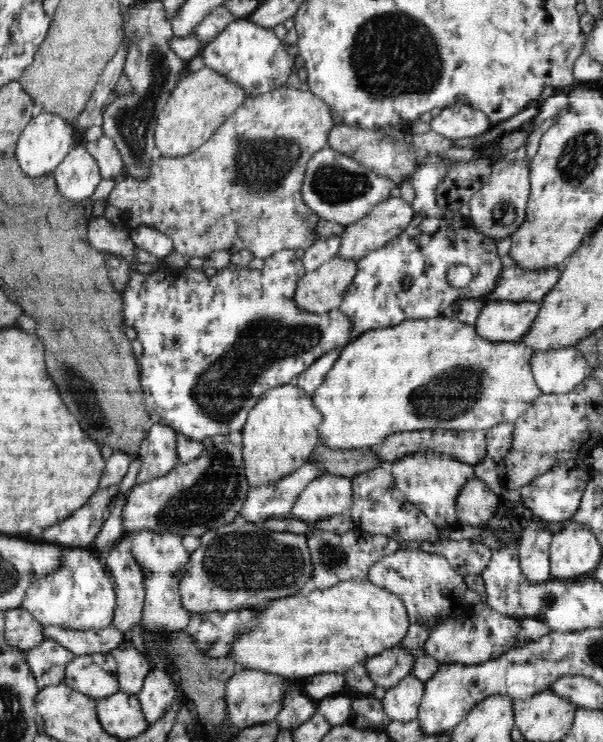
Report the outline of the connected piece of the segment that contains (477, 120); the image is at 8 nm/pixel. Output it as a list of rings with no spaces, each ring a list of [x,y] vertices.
[[[469,104],[446,107],[430,121],[432,131],[452,139],[480,136],[493,126],[481,110],[476,110]]]

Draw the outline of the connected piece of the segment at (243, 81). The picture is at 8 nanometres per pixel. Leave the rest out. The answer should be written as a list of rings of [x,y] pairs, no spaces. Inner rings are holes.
[[[246,16],[229,22],[216,38],[202,48],[200,54],[205,66],[239,84],[247,92],[246,98],[254,98],[285,86],[294,66],[294,57],[286,50],[285,42],[276,37],[272,28],[264,28]]]

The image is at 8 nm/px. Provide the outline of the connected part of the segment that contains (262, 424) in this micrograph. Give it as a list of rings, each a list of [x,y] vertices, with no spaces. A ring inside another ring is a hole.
[[[290,382],[266,390],[258,404],[250,409],[242,430],[241,449],[246,480],[251,488],[274,484],[311,458],[314,448],[320,444],[318,426],[323,419],[311,396]]]

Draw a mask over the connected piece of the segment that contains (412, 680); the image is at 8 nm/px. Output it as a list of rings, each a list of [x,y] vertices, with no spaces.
[[[410,674],[390,687],[383,699],[386,715],[398,722],[416,720],[424,696],[425,682]]]

